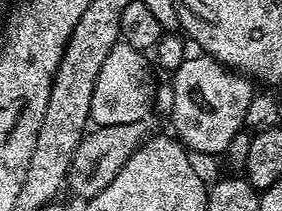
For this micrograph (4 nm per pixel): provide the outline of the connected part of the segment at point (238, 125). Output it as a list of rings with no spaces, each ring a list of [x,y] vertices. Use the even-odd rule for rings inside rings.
[[[186,56],[177,70],[172,71],[173,78],[173,130],[172,133],[190,151],[198,150],[201,154],[224,155],[225,150],[235,134],[243,129],[247,108],[255,93],[255,86],[244,74],[238,74],[208,56]]]

